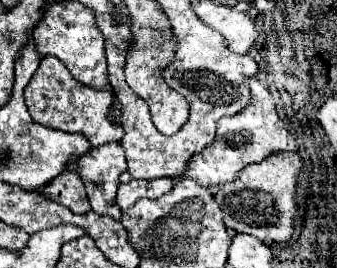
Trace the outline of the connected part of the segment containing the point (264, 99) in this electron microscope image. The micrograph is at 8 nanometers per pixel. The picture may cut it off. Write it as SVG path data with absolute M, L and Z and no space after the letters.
M251 80L251 104L231 118L221 118L217 122L217 136L209 148L191 158L191 166L183 178L193 178L201 186L219 186L233 182L237 174L251 162L261 162L275 152L297 152L297 142L281 122L271 92L259 82Z

